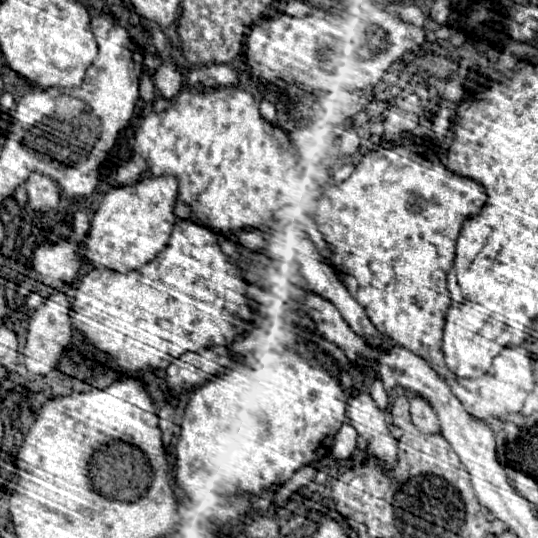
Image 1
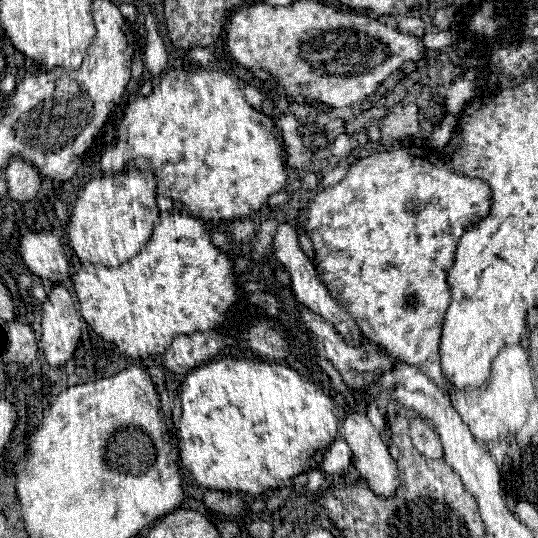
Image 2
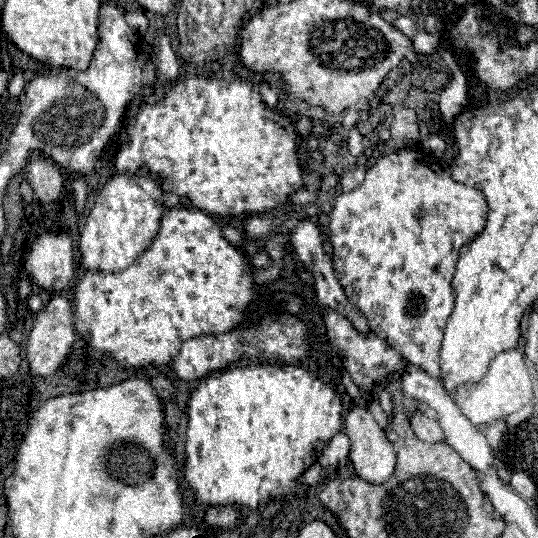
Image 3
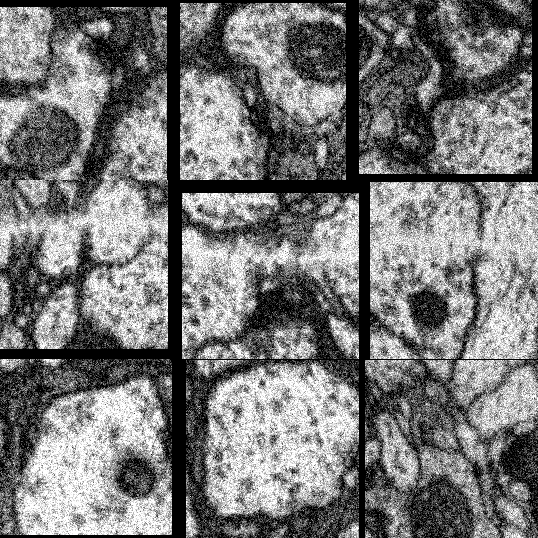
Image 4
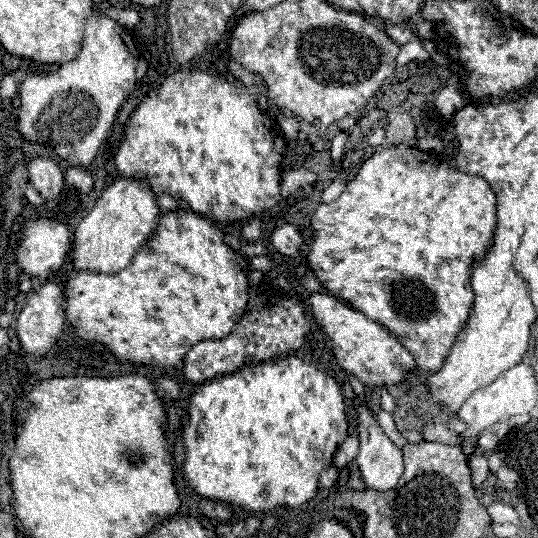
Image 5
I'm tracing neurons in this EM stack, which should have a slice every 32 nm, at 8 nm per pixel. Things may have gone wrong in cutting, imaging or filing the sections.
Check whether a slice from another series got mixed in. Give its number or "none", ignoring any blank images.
none

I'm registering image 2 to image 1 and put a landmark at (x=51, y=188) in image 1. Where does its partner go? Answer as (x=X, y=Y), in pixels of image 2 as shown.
(x=30, y=178)

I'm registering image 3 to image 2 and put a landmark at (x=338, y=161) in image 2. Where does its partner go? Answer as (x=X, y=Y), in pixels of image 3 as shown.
(x=355, y=162)

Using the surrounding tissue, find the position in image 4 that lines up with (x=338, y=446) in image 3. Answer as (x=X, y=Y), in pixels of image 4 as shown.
(x=369, y=449)

